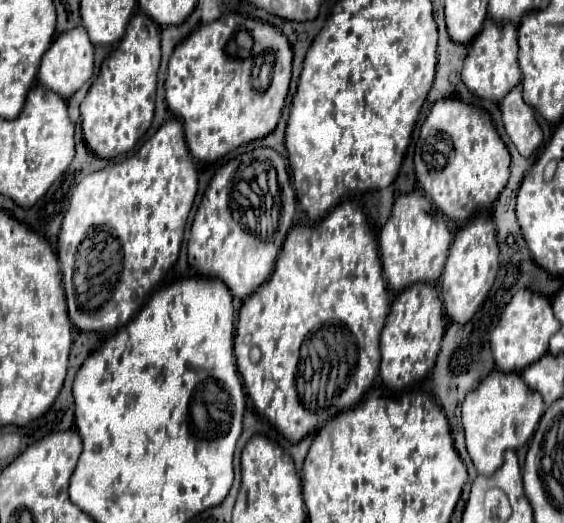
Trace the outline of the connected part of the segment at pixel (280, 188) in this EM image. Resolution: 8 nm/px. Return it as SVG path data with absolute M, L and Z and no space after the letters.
M257 148L253 152L245 152L233 158L221 170L215 172L209 188L203 194L203 200L191 224L187 246L189 264L203 276L227 282L231 294L239 300L245 300L271 276L277 254L289 230L293 228L295 206L295 190L287 172L287 160L281 154L277 154L273 148Z

